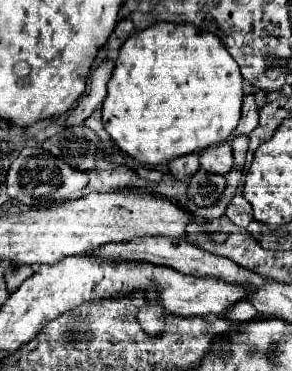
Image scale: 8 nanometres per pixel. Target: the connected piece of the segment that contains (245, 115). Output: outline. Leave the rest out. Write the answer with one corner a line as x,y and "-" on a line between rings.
249,93
245,95
243,99
243,111
241,111
241,119
239,119
239,125
235,127
233,131
233,137
237,135
249,135
259,123
259,107
257,107
257,101
255,101
255,95

